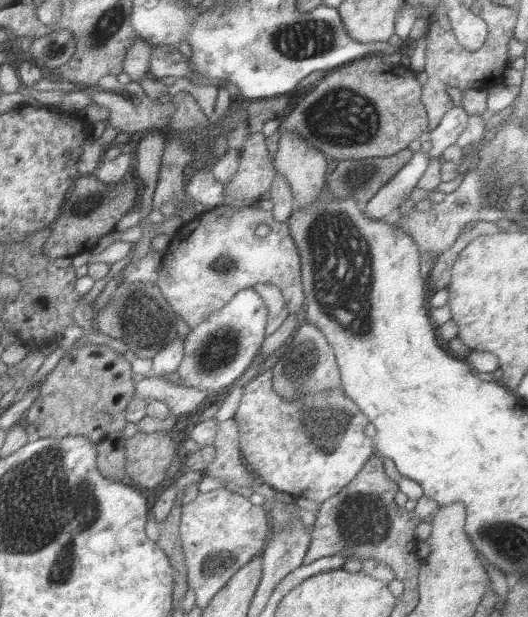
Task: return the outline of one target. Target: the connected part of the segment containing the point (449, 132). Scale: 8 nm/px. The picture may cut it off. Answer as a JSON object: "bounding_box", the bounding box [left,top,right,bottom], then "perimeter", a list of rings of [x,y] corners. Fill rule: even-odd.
{"bounding_box":[429,107,469,159],"perimeter":[[[451,107],[439,121],[439,125],[435,127],[435,131],[431,131],[431,151],[429,151],[429,157],[435,159],[443,153],[445,147],[451,147],[457,143],[457,137],[465,131],[467,127],[467,121],[469,121],[469,115],[465,113],[463,107]]]}

